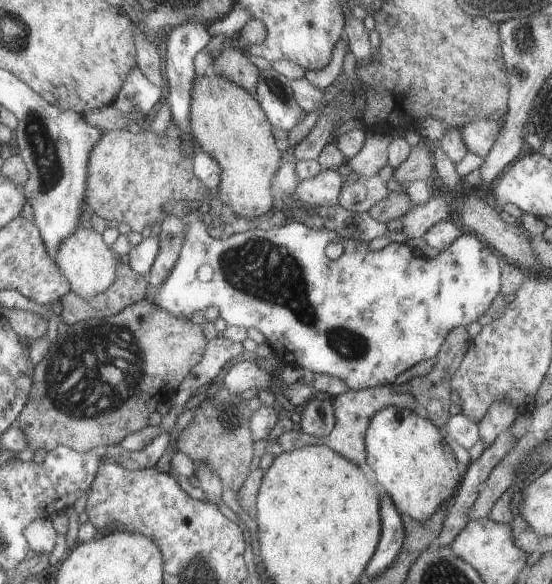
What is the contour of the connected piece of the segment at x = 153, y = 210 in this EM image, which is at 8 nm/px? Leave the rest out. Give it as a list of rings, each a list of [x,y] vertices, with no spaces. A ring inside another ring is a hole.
[[[171,125],[165,135],[159,135],[157,131],[107,131],[103,137],[95,143],[91,151],[89,161],[89,191],[87,191],[87,205],[89,209],[105,219],[117,219],[117,223],[129,223],[131,231],[141,233],[147,225],[153,225],[159,215],[165,211],[169,215],[169,201],[207,201],[209,199],[209,187],[195,175],[195,157],[187,159],[187,153],[183,149],[183,131],[179,125]]]

